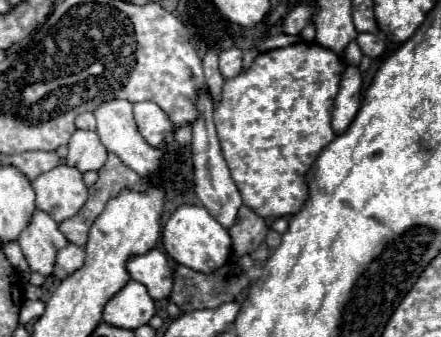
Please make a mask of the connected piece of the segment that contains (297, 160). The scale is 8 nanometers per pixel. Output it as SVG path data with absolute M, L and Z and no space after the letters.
M297 42L285 48L261 52L249 68L235 78L225 80L223 98L215 106L215 126L221 142L223 156L231 170L231 176L241 192L243 204L263 218L295 216L309 196L309 184L305 184L305 172L313 164L313 156L333 140L331 128L333 100L337 98L345 64L329 48L321 48L313 42Z

